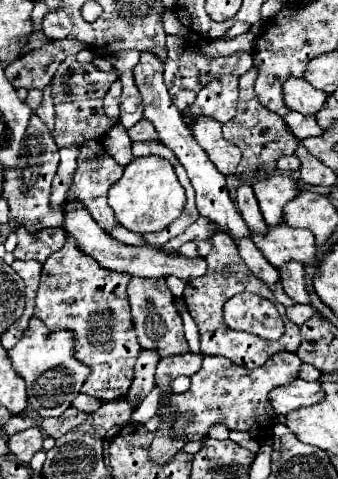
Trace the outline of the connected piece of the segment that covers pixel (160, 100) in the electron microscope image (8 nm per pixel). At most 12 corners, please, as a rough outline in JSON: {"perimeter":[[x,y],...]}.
{"perimeter":[[142,52],[134,80],[144,118],[196,190],[200,216],[236,238],[248,228],[226,178],[194,142],[164,84],[164,64]]}

